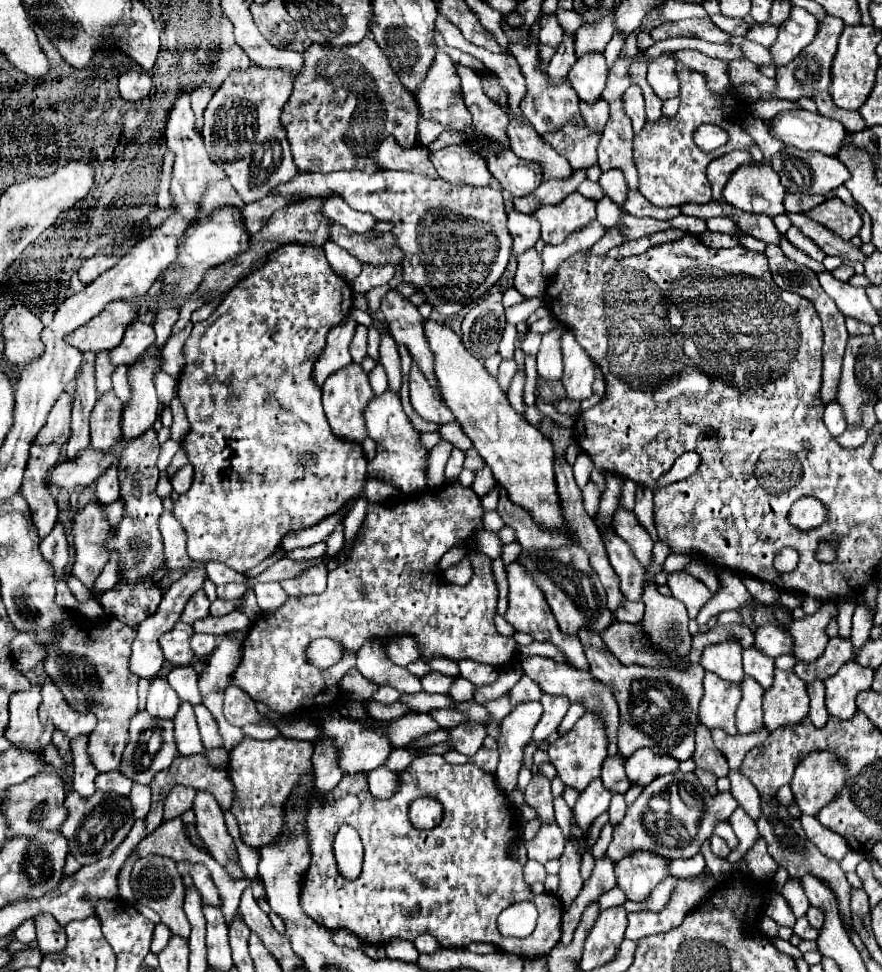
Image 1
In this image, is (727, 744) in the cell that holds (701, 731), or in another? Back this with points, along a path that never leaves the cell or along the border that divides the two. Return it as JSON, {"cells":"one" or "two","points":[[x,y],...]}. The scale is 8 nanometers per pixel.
{"cells":"two","points":[[711,730],[713,741],[715,742],[717,749],[726,757],[726,762],[728,763],[730,770]]}

